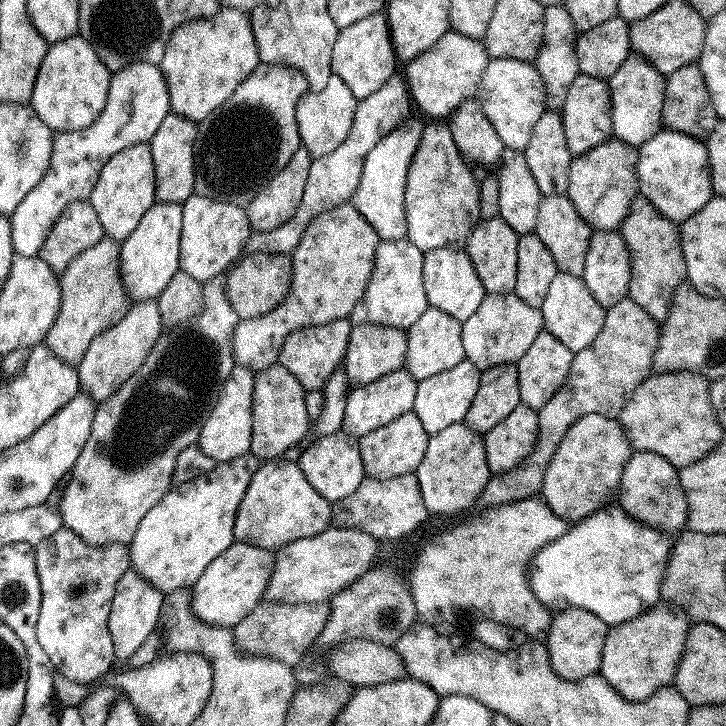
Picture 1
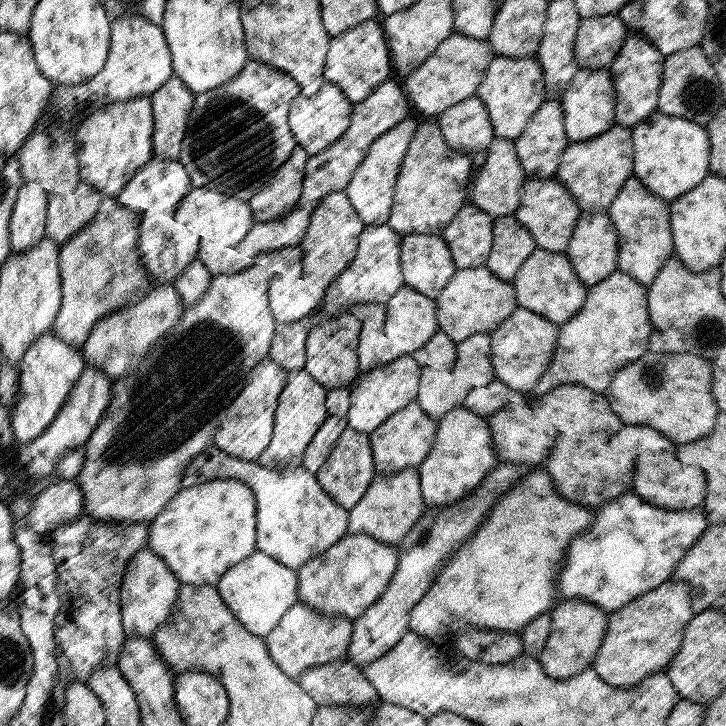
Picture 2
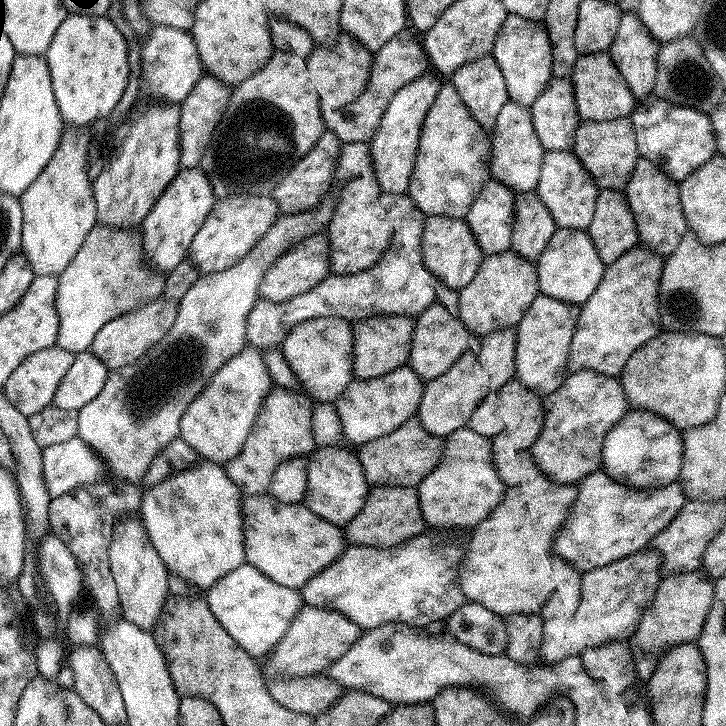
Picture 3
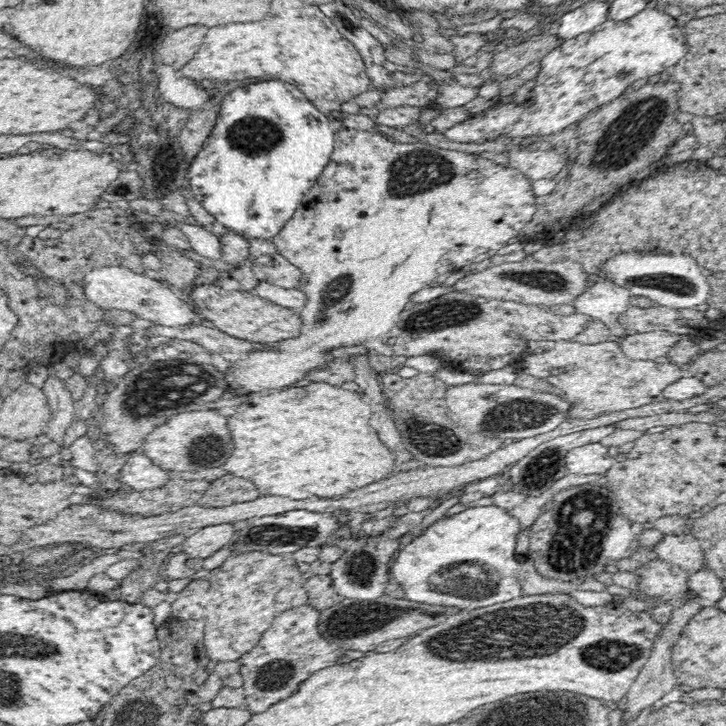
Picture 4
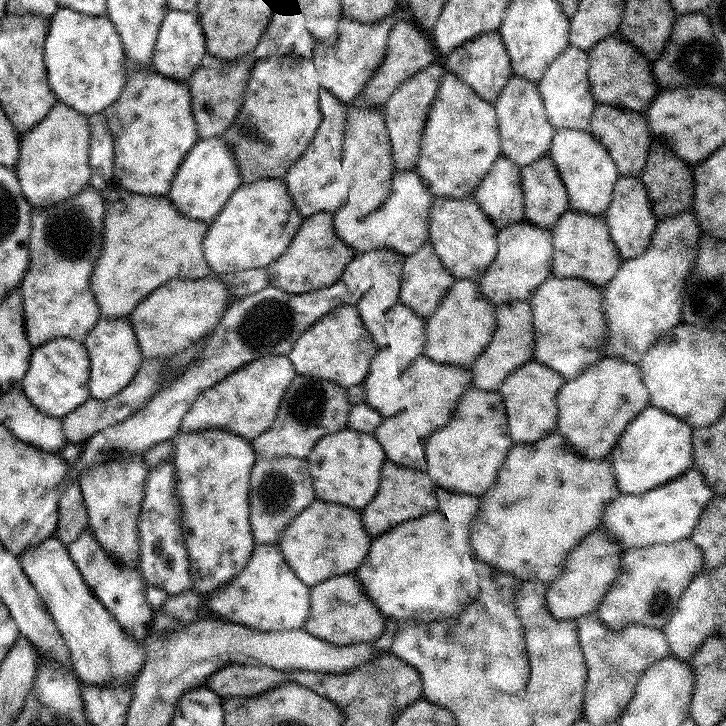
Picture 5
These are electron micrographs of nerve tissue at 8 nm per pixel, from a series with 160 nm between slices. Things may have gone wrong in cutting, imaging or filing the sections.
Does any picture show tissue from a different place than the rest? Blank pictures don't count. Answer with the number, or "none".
4

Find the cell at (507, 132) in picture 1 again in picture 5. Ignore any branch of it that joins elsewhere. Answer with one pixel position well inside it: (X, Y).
(536, 30)

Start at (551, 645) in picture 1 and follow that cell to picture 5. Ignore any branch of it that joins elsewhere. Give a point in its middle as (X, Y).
(590, 573)

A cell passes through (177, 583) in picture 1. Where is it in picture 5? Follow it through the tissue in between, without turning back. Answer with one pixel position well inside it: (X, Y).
(213, 467)

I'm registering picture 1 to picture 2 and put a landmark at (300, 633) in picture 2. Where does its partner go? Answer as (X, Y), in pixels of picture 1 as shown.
(283, 610)

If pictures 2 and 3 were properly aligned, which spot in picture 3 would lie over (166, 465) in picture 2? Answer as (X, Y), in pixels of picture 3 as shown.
(146, 452)

